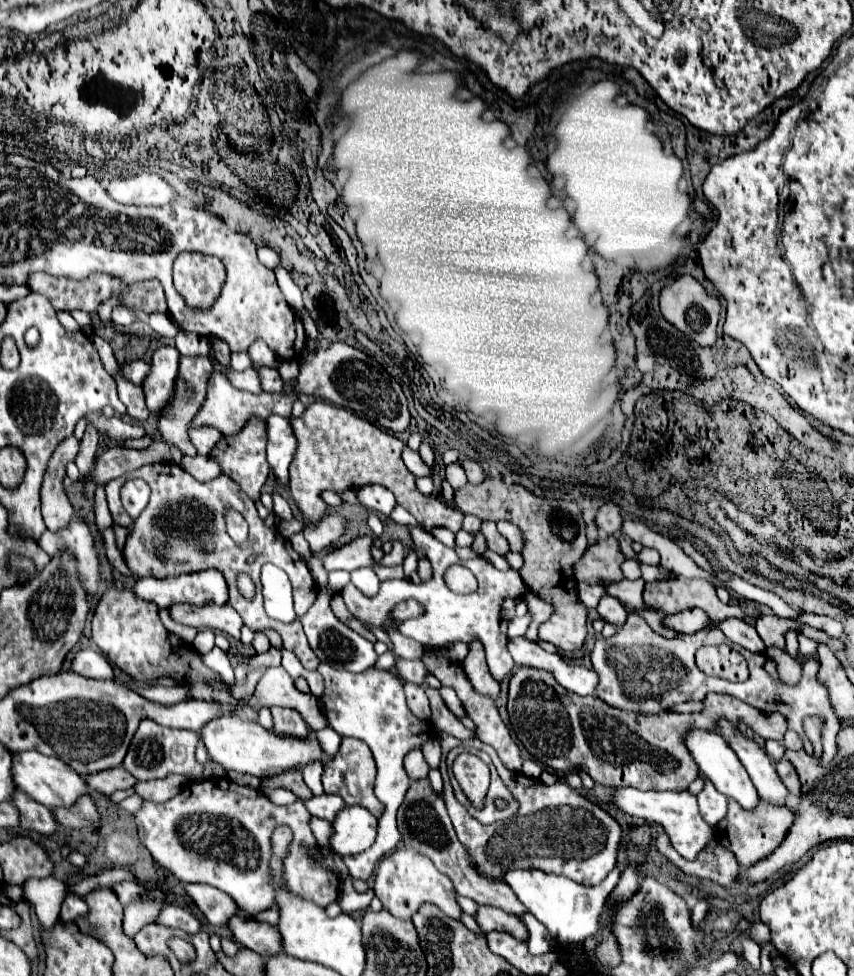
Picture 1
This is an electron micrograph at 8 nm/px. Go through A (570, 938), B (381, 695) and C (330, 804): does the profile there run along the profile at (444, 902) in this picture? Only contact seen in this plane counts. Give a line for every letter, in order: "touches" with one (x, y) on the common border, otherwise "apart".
A: apart
B: touches (382, 857)
C: apart

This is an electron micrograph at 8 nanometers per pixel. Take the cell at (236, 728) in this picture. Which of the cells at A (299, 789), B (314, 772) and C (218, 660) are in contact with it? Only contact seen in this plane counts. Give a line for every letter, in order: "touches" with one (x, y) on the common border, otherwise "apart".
A: touches (281, 773)
B: touches (313, 761)
C: apart

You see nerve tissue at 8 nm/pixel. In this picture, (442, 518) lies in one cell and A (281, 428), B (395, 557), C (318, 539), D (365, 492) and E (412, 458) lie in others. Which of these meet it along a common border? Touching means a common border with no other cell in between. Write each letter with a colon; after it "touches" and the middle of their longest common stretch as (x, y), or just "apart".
A: touches (294, 450)
B: apart
C: touches (316, 521)
D: touches (383, 487)
E: touches (405, 464)

